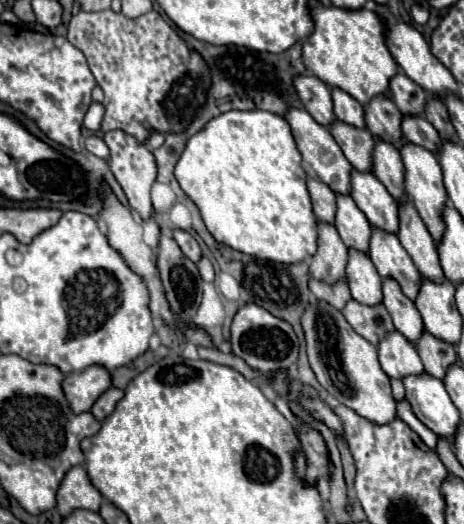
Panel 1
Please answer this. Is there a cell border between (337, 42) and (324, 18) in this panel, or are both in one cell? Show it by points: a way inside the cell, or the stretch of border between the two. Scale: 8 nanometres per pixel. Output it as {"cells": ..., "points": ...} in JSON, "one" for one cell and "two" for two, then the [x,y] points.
{"cells":"one","points":[[336,42],[331,21]]}

